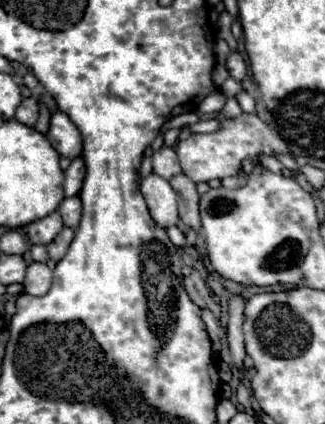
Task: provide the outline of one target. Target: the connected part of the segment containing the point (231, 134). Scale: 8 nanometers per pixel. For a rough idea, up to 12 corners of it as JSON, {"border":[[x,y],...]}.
{"border":[[257,114],[221,120],[175,152],[193,182],[235,176],[241,160],[285,154]]}

